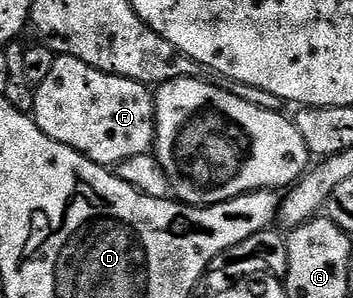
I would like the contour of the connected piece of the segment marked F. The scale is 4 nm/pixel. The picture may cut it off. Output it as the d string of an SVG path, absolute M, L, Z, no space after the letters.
M56 55L49 77L34 92L36 125L53 141L69 145L97 165L111 169L129 157L148 154L155 146L155 97L148 84L98 71L72 55Z

